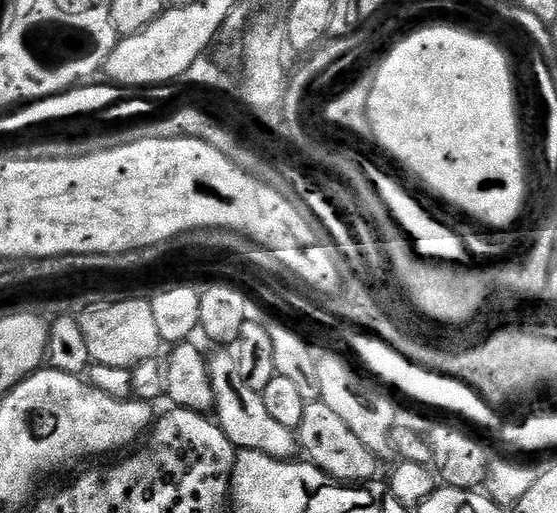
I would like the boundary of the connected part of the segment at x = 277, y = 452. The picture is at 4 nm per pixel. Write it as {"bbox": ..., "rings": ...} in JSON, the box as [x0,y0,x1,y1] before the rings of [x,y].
{"bbox":[209,351,300,461],"rings":[[[218,351],[215,357],[209,358],[209,363],[210,378],[214,388],[216,420],[226,438],[234,444],[235,450],[255,449],[278,461],[291,460],[300,449],[295,430],[284,427],[284,423],[268,415],[262,402],[262,394],[252,391],[252,387],[244,383],[237,356],[230,351]]]}

